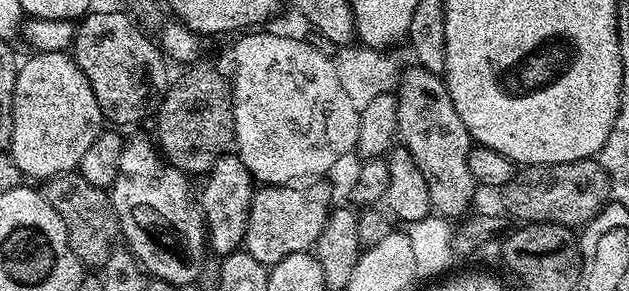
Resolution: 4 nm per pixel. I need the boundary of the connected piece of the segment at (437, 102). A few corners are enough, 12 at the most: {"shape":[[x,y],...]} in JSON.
{"shape":[[426,68],[395,85],[400,143],[430,205],[464,217],[469,128]]}

